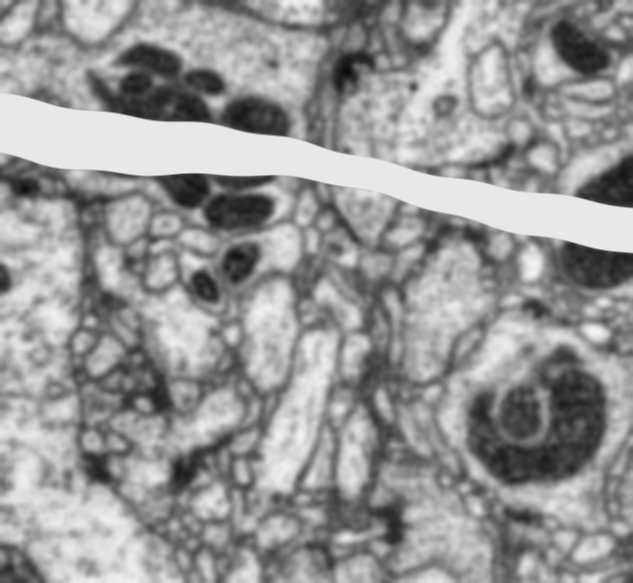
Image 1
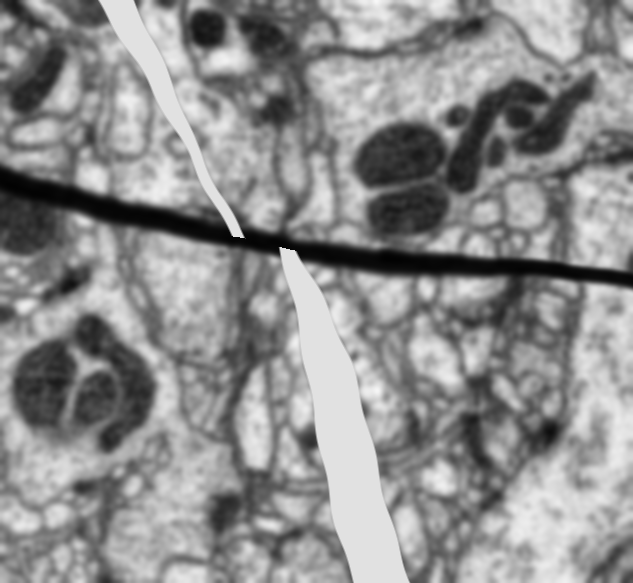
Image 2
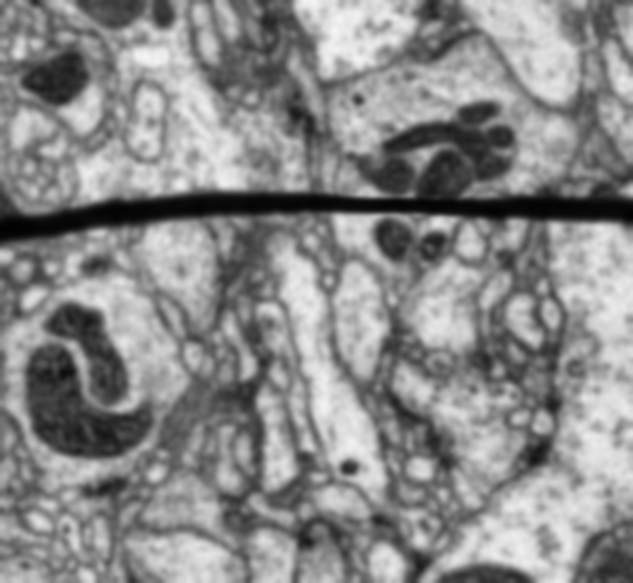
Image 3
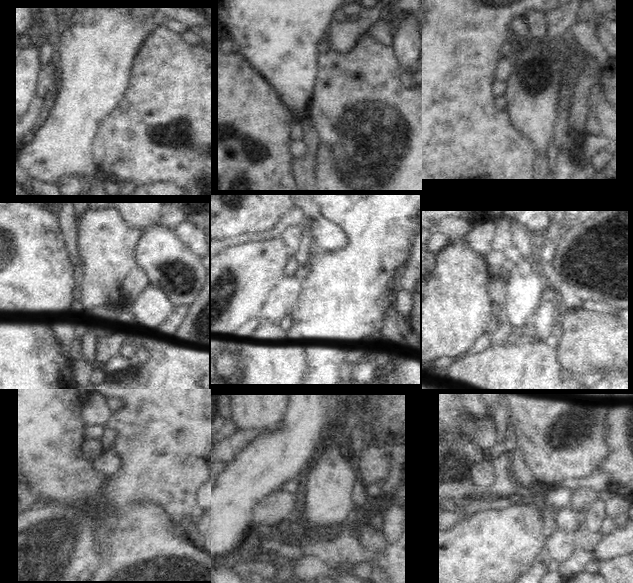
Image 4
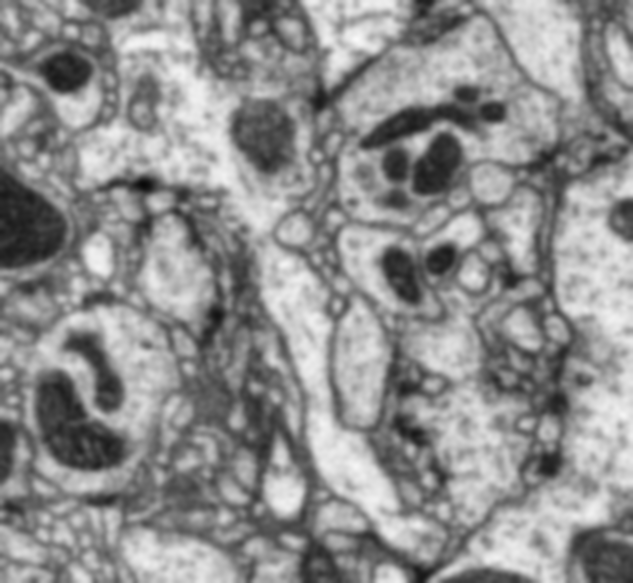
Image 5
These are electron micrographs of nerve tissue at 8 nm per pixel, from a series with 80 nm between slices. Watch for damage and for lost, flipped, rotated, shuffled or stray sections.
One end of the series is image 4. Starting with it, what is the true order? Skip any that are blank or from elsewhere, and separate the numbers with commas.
4, 5, 3, 1, 2

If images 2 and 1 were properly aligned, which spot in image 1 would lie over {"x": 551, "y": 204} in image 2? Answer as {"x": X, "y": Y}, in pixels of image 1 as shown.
{"x": 98, "y": 229}

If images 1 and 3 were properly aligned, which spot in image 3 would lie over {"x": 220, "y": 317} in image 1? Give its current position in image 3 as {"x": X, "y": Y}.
{"x": 408, "y": 284}

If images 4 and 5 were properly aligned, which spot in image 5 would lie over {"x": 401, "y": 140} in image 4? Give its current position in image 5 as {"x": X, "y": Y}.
{"x": 235, "y": 130}

